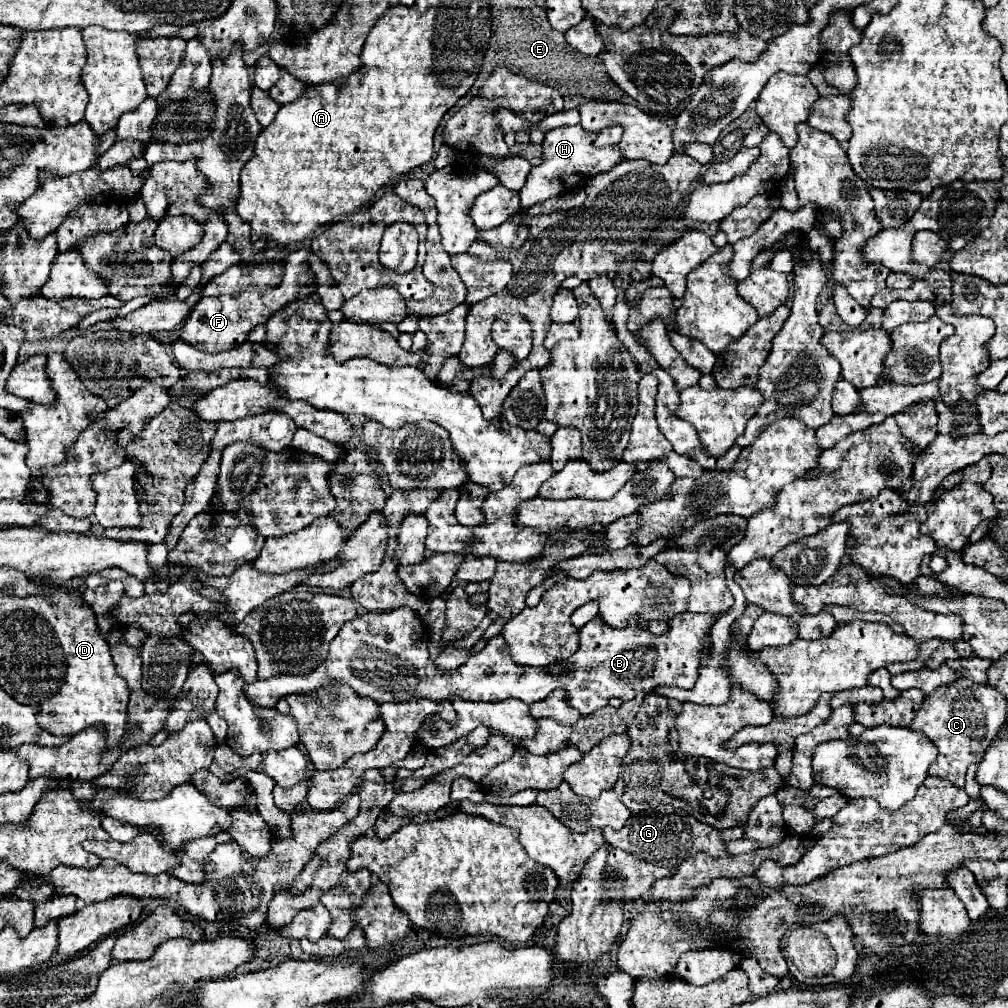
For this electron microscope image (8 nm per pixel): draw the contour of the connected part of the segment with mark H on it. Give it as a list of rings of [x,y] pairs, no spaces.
[[[581,125],[573,127],[557,127],[545,133],[543,139],[543,163],[535,167],[535,173],[527,175],[527,181],[521,189],[521,209],[529,209],[535,203],[547,201],[549,197],[555,197],[559,193],[567,191],[567,183],[571,175],[587,175],[593,177],[597,173],[603,173],[611,167],[615,167],[623,157],[619,153],[619,147],[603,147],[595,149],[591,145],[591,137],[595,133],[587,133]]]

